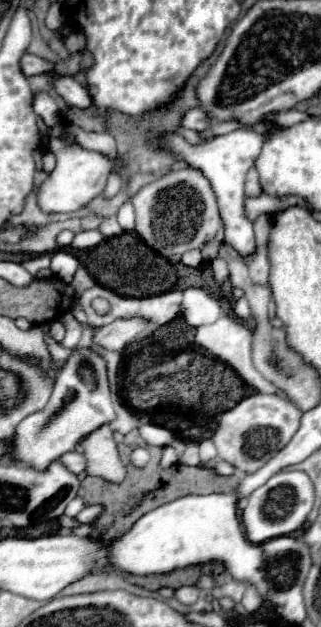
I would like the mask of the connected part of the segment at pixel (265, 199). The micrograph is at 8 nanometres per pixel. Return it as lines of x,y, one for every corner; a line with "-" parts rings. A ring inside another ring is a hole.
259,193
255,197
245,197
245,203
243,203
243,211
245,211
245,217
255,221
259,215
263,213
269,213
269,211
279,211
279,209
287,209
287,207
293,207
293,205
305,205
303,199
299,197
283,197
283,199
273,199
265,193

